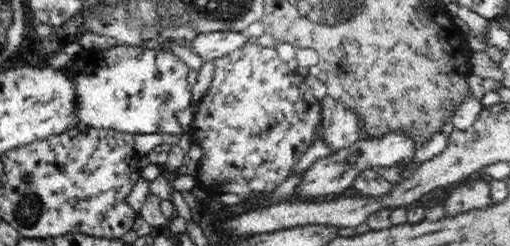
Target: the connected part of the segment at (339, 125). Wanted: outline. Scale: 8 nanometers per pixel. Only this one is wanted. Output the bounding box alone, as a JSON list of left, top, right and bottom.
[321,95,362,151]

